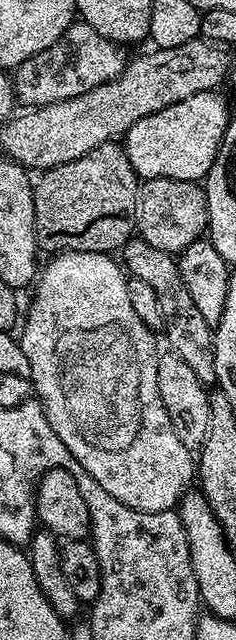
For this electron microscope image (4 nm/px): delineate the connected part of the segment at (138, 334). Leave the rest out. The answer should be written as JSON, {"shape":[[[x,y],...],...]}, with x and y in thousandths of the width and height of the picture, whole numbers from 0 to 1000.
{"shape":[[[246,394],[216,402],[203,414],[165,420],[144,439],[153,458],[136,463],[136,477],[119,481],[119,495],[97,495],[93,511],[81,514],[76,536],[93,553],[110,553],[119,567],[114,586],[136,586],[136,600],[153,605],[148,623],[186,638],[195,653],[263,684],[280,703],[314,709],[322,723],[364,734],[390,756],[432,759],[449,772],[483,772],[500,784],[551,791],[568,797],[606,800],[720,800],[750,792],[754,783],[784,766],[809,764],[822,745],[839,738],[839,725],[822,717],[818,702],[771,697],[754,678],[737,678],[737,666],[720,666],[720,647],[703,647],[703,634],[686,634],[686,616],[669,616],[669,548],[648,514],[627,513],[568,491],[568,478],[551,478],[551,464],[534,461],[547,433],[504,411],[475,408],[479,402],[449,394]]]}

